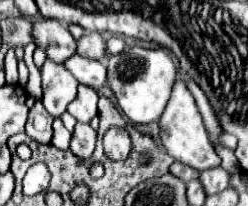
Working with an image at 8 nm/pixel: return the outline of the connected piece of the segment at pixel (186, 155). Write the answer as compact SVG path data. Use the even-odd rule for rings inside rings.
M178 80L172 88L172 96L168 100L168 106L160 118L160 138L166 146L166 152L178 160L178 162L184 162L196 170L206 170L206 168L214 168L214 166L220 166L220 158L218 154L214 152L214 146L210 144L208 140L208 134L206 134L206 128L204 128L204 122L202 122L202 116L198 112L198 106L194 102L194 96L190 94L190 90L186 88L186 82L184 80Z

